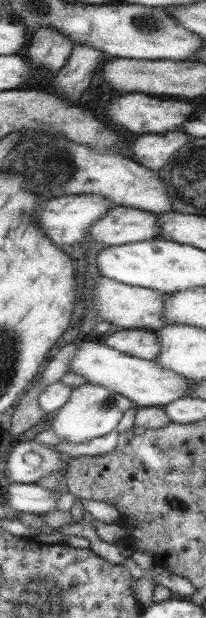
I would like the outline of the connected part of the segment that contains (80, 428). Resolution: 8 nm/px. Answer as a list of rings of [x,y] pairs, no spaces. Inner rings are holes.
[[[84,383],[72,389],[66,403],[49,416],[50,429],[63,442],[83,443],[112,431],[122,417],[122,413],[129,407],[132,407],[132,403],[128,401],[127,396],[98,384]]]

